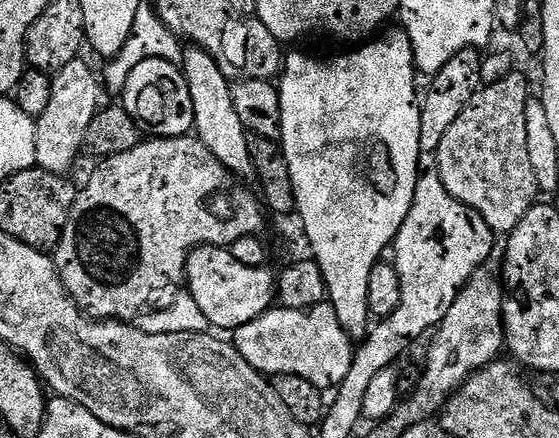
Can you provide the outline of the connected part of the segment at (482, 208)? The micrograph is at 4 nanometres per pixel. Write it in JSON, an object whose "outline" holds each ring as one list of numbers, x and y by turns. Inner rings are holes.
{"outline":[[519,73,502,77,496,84,480,86,475,96,465,105,461,117,449,125,449,130,445,132,445,137,441,137,441,145,437,149,437,165,445,189,449,189,457,201,481,213,481,217,485,217,485,225,489,225,489,229,499,237,510,235,521,217,529,213,541,195,526,149,526,101,532,95,532,89,527,88,526,77]]}

